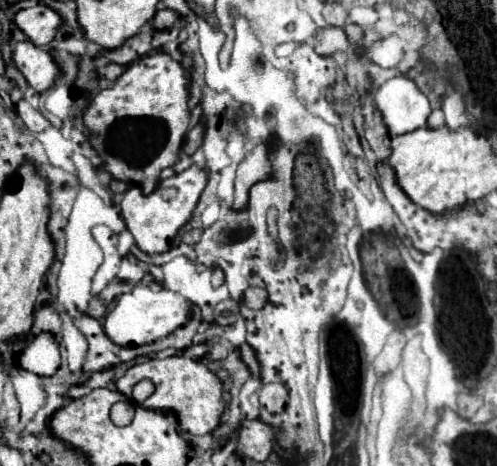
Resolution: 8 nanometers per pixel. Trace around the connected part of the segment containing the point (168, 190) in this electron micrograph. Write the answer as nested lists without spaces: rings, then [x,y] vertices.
[[[190,165],[182,173],[176,173],[170,179],[162,179],[158,189],[150,195],[144,195],[140,187],[132,185],[122,201],[122,217],[126,221],[126,229],[134,235],[136,245],[148,255],[168,251],[174,243],[176,233],[192,219],[192,213],[196,209],[196,203],[200,201],[206,183],[208,171],[198,165]]]

